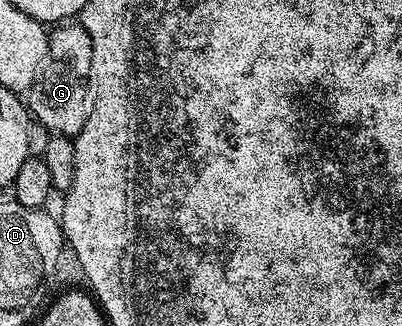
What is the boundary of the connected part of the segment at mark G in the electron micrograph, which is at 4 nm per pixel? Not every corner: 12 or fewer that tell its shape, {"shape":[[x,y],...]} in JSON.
{"shape":[[82,25],[50,32],[25,103],[51,135],[89,110],[93,45]]}

